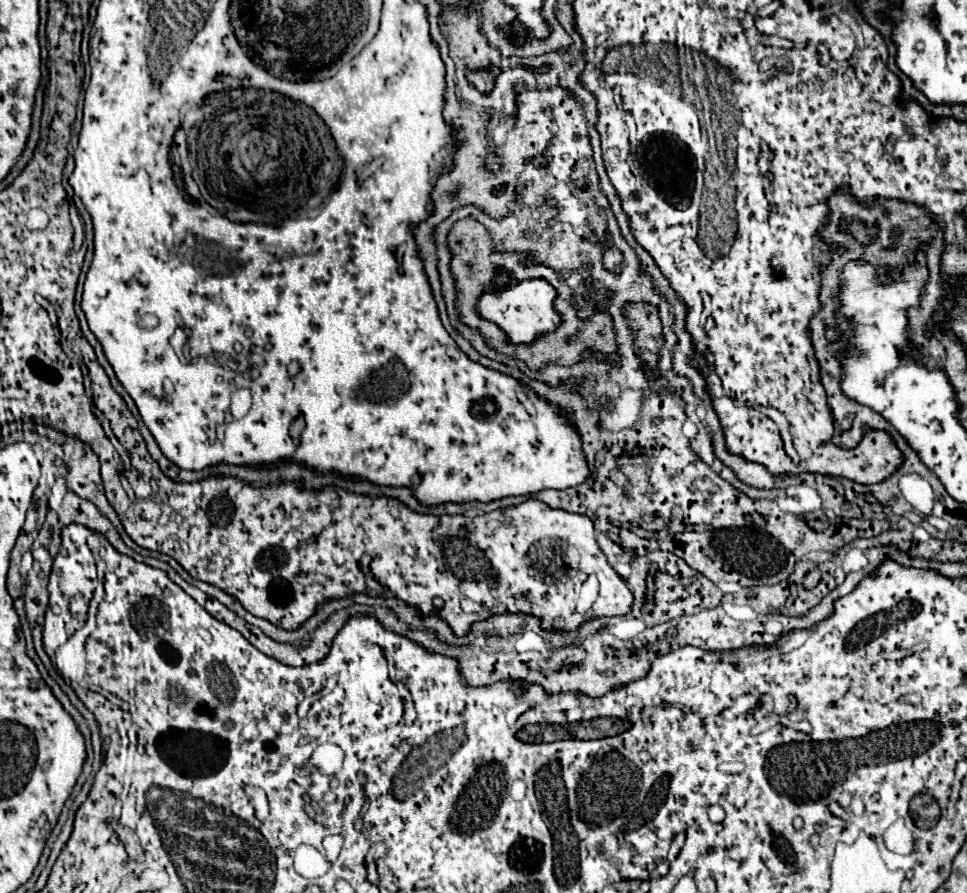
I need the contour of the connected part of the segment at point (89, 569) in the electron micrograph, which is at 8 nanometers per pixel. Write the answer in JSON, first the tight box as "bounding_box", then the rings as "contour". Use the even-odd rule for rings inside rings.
{"bounding_box":[44,523,98,661],"contour":[[[70,523],[62,529],[62,547],[52,563],[52,573],[48,579],[48,593],[50,593],[50,605],[46,611],[44,621],[44,649],[52,661],[55,658],[56,648],[64,644],[70,635],[86,623],[88,617],[88,603],[94,595],[98,582],[95,559],[92,551],[86,545],[90,529],[84,525]]]}

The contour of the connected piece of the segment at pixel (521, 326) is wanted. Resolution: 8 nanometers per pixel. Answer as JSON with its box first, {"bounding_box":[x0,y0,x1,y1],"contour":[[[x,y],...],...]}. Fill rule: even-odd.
{"bounding_box":[480,275,558,343],"contour":[[[498,275],[498,293],[484,293],[480,297],[480,311],[486,319],[498,323],[514,343],[530,343],[534,341],[542,331],[552,331],[558,327],[558,313],[554,311],[554,297],[556,291],[552,285],[548,285],[544,279],[532,279],[522,281],[514,287],[506,287],[506,277]]]}

